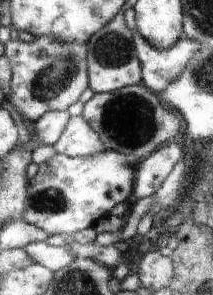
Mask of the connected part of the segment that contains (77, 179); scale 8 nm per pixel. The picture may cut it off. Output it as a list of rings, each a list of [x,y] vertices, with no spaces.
[[[109,149],[97,152],[93,156],[76,158],[56,152],[52,158],[39,165],[39,170],[33,178],[27,180],[25,192],[27,192],[31,206],[25,210],[24,222],[39,228],[47,237],[60,235],[67,242],[73,241],[77,232],[94,227],[99,219],[110,215],[115,206],[127,201],[133,192],[135,174],[135,167],[127,164],[121,153]]]

